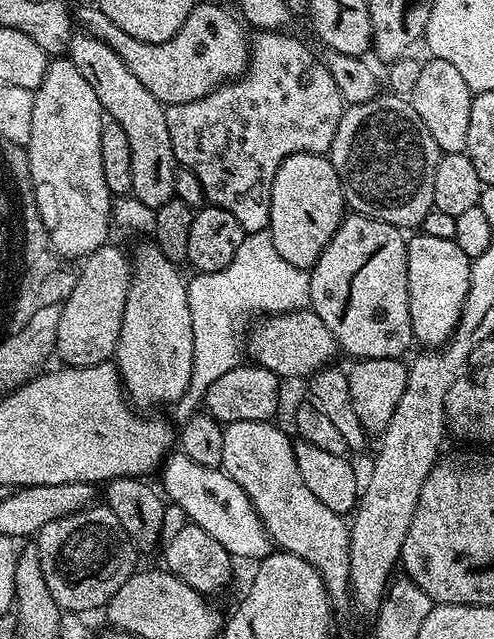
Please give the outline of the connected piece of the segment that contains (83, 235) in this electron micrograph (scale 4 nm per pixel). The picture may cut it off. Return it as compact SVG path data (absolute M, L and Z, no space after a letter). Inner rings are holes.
M55 58L47 65L47 73L39 88L34 89L35 101L33 102L33 130L29 130L29 142L25 146L28 154L29 170L31 171L31 187L35 194L35 204L40 212L41 222L44 223L45 230L51 239L51 244L60 257L79 256L86 258L92 252L97 251L108 243L110 232L113 232L113 197L109 186L105 186L105 170L101 170L101 130L105 123L105 113L97 94L93 94L93 86L85 82L85 77L77 66L73 66L70 58Z

